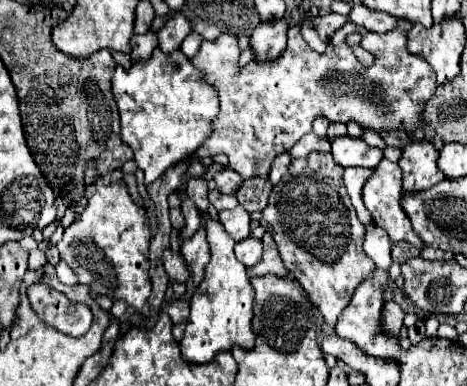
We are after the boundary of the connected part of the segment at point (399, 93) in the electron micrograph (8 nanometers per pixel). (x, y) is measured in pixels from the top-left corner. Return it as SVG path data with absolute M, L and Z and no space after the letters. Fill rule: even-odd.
M352 21L346 23L342 29L334 33L328 41L324 53L316 53L302 37L298 25L290 25L288 29L288 47L278 61L272 63L248 63L246 67L238 67L240 49L236 37L230 33L222 33L216 41L202 41L200 51L192 57L192 65L204 73L204 79L212 83L220 97L220 115L214 121L214 131L208 141L196 151L198 157L214 157L224 153L228 157L228 167L240 173L242 177L268 177L270 165L276 155L290 151L306 133L312 131L312 121L322 115L328 121L348 123L356 121L362 129L372 129L376 133L384 131L406 131L412 133L416 129L424 129L420 121L420 113L426 101L436 91L436 75L432 67L422 59L406 49L406 33L410 31L408 21L398 21L396 31L378 35L354 25ZM358 31L362 35L362 47L374 55L374 63L370 67L362 67L356 55L344 45L344 37L348 33Z

